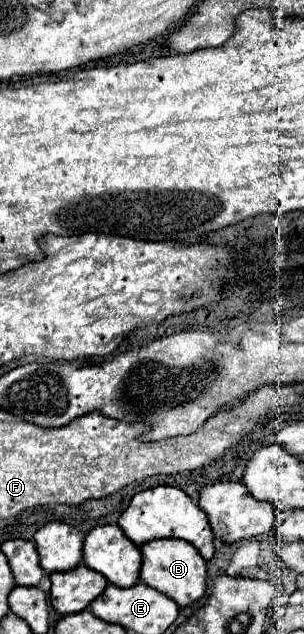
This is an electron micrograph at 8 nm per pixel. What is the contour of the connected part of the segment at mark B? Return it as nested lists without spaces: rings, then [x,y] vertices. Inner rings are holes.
[[[175,538],[151,542],[145,548],[141,548],[143,554],[143,566],[141,566],[141,582],[147,586],[163,592],[165,596],[171,596],[179,608],[195,604],[199,598],[205,596],[207,590],[207,564],[201,558],[201,554],[195,550],[195,546],[187,542],[179,542]]]

